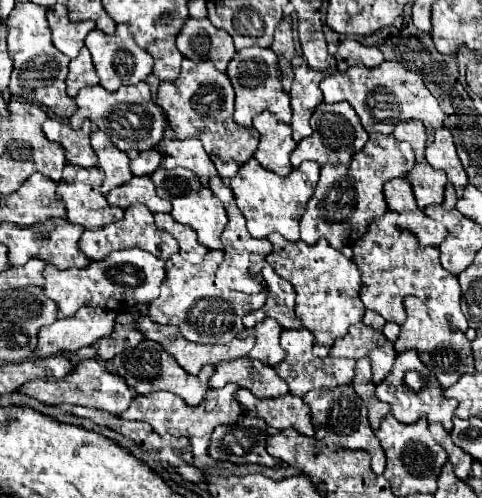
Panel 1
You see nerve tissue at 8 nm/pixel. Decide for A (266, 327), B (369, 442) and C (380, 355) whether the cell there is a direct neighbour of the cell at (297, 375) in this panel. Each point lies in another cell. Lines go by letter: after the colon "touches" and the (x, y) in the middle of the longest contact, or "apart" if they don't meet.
A: touches (282, 347)
B: touches (326, 388)
C: touches (343, 357)

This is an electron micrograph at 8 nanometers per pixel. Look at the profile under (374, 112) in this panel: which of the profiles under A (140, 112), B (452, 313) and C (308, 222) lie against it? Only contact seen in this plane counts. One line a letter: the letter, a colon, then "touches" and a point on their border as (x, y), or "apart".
A: apart
B: apart
C: touches (381, 133)

